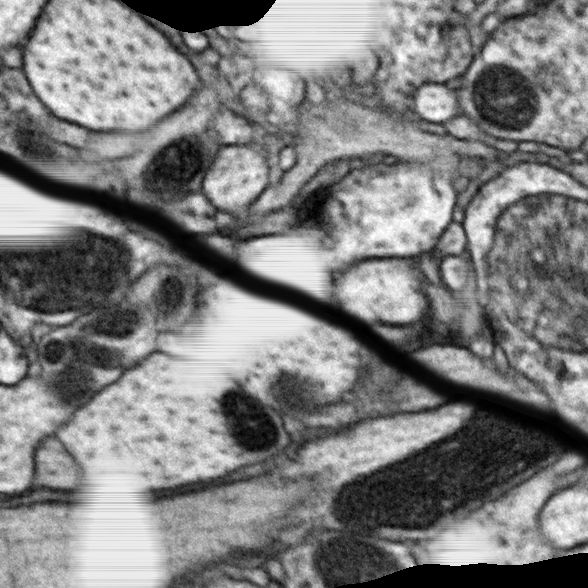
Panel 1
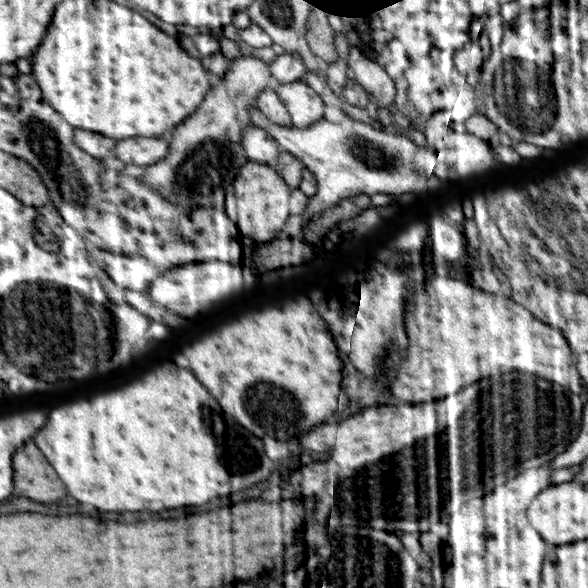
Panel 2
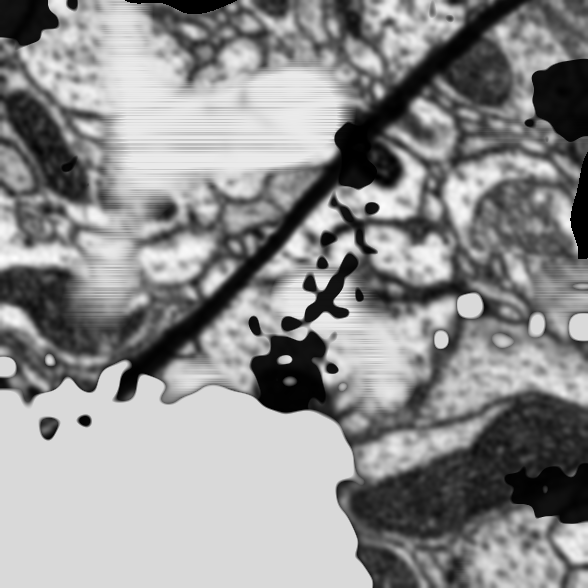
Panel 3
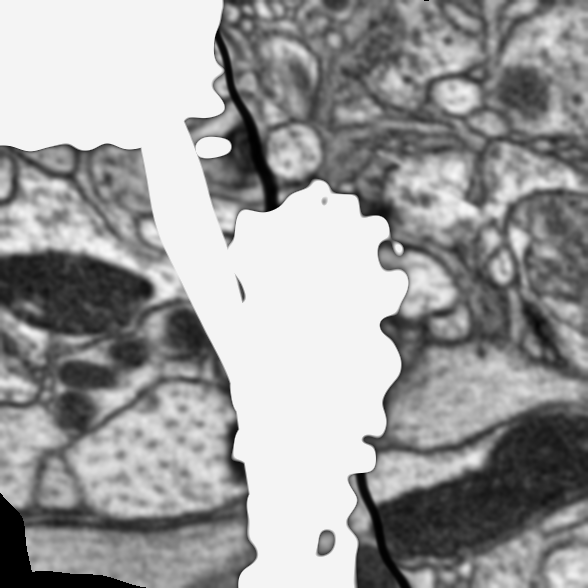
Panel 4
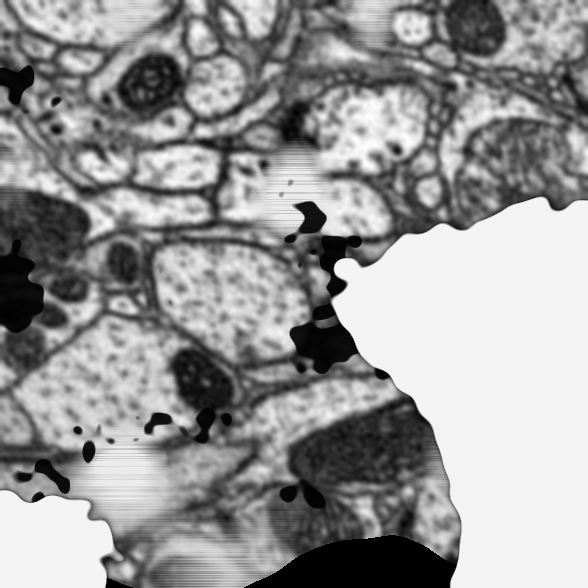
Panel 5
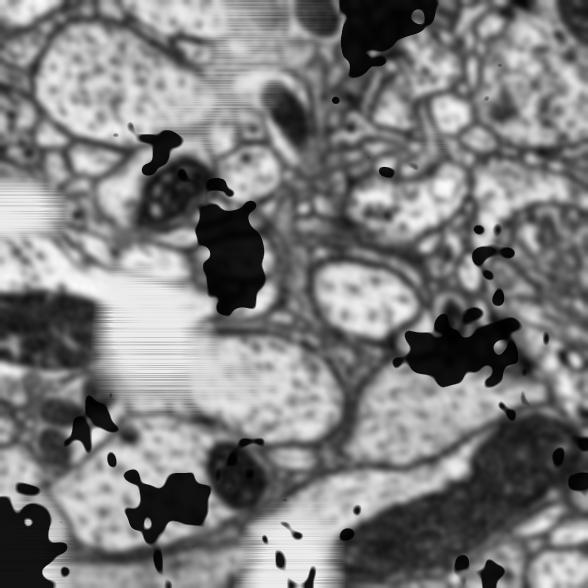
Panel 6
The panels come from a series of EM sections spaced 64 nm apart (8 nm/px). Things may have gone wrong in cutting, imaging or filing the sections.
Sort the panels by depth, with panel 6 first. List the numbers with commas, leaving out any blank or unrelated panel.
6, 4, 5, 1, 2, 3

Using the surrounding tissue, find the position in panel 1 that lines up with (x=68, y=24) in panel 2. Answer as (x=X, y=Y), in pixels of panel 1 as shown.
(x=58, y=15)

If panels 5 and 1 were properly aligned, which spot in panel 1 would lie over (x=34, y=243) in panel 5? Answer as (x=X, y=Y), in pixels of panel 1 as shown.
(x=79, y=282)

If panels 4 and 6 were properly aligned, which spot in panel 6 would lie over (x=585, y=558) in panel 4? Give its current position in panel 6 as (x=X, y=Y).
(x=573, y=558)

